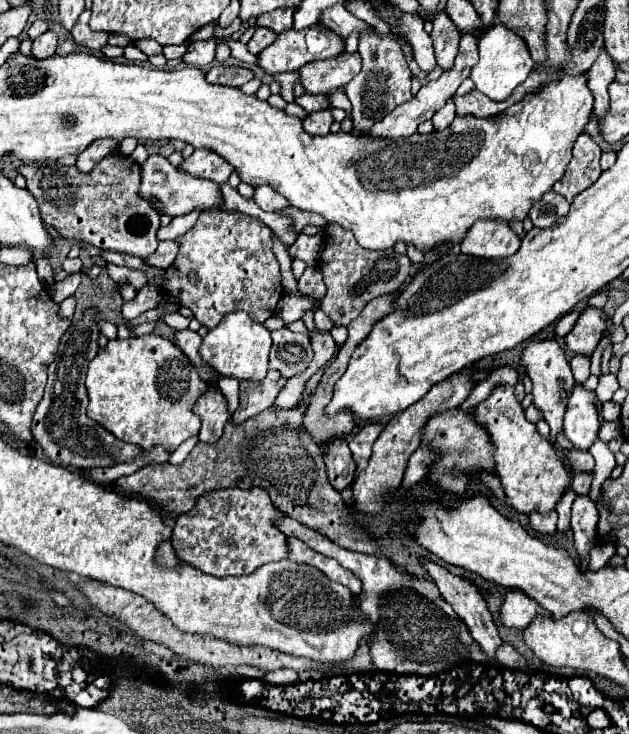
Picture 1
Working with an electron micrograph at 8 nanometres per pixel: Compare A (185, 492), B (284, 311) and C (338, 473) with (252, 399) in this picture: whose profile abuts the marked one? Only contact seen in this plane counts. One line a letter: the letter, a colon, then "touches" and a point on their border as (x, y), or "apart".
A: touches (250, 418)
B: apart
C: apart

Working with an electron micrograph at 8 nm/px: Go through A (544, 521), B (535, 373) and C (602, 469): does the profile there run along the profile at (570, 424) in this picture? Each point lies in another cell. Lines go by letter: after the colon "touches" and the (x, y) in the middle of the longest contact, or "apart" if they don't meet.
A: apart
B: touches (566, 406)
C: touches (592, 443)

